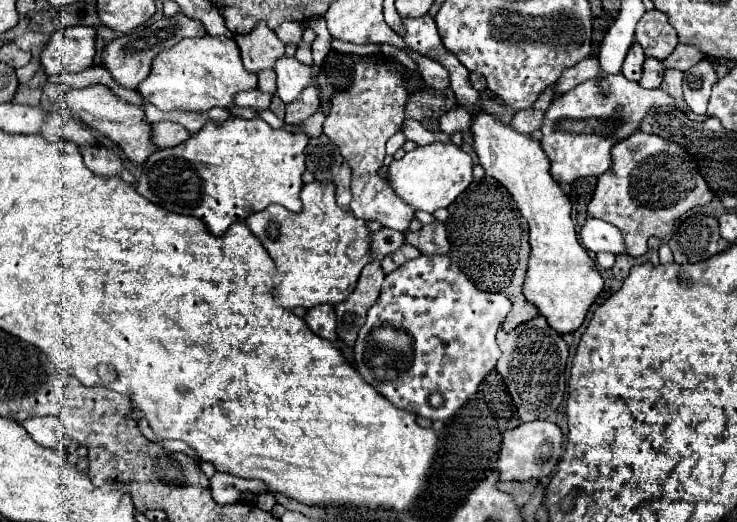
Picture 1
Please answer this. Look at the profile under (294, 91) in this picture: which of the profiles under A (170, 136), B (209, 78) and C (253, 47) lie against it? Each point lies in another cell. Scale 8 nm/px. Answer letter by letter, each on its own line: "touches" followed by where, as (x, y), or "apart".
A: apart
B: apart
C: touches (277, 60)

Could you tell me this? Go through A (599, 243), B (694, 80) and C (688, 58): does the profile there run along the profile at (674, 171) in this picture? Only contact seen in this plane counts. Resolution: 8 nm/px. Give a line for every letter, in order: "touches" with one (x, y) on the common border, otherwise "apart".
A: touches (615, 227)
B: apart
C: apart

